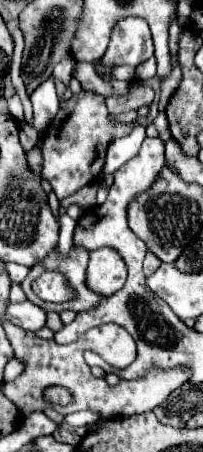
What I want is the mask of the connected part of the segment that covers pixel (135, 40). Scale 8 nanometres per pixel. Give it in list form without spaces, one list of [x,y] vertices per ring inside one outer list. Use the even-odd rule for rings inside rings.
[[[127,17],[127,19],[119,19],[119,23],[113,27],[107,53],[97,61],[97,65],[137,67],[149,57],[153,57],[153,39],[147,21],[139,17]]]

